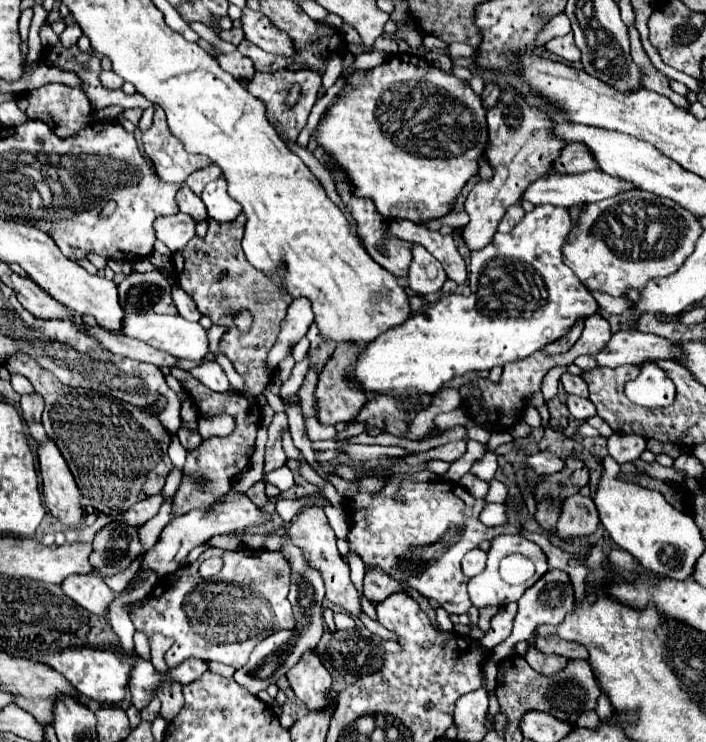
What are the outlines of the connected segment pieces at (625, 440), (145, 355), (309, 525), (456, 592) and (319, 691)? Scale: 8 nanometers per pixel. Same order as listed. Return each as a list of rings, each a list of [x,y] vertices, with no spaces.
[[[613,434],[609,438],[609,454],[619,462],[637,460],[639,454],[645,450],[647,440],[639,434]]]
[[[73,318],[89,336],[97,338],[103,348],[107,348],[109,352],[113,354],[119,354],[119,356],[127,356],[127,358],[133,358],[133,360],[139,360],[139,362],[149,362],[149,364],[155,364],[159,368],[173,368],[177,364],[177,358],[163,352],[163,350],[157,350],[153,346],[147,346],[145,342],[139,342],[135,338],[129,338],[129,336],[123,336],[123,334],[115,334],[115,332],[109,332],[109,330],[103,330],[99,326],[95,328],[87,328],[81,324],[81,318]]]
[[[305,506],[297,520],[287,528],[287,534],[285,536],[277,536],[277,534],[269,534],[263,542],[263,550],[269,550],[269,552],[279,552],[285,544],[285,540],[291,540],[293,546],[299,546],[303,550],[303,556],[307,558],[307,564],[309,566],[315,566],[315,570],[319,570],[321,578],[323,578],[323,584],[325,584],[325,590],[327,590],[327,598],[345,608],[351,616],[359,616],[361,612],[361,602],[359,602],[359,592],[355,590],[351,578],[349,578],[349,564],[343,562],[343,556],[339,554],[337,546],[335,546],[335,532],[333,528],[329,526],[327,522],[327,516],[323,512],[321,506]]]
[[[403,480],[393,496],[381,496],[381,490],[359,490],[347,498],[345,506],[351,526],[347,540],[365,568],[381,568],[397,582],[407,582],[425,598],[437,600],[449,614],[465,614],[471,608],[471,600],[467,594],[469,578],[461,572],[463,556],[483,540],[499,534],[517,534],[521,526],[519,504],[507,504],[509,524],[497,528],[487,528],[479,522],[483,506],[485,500],[473,498],[451,480]]]
[[[307,652],[297,666],[287,672],[291,688],[303,700],[309,712],[319,712],[327,706],[327,692],[331,690],[331,676],[315,652]]]

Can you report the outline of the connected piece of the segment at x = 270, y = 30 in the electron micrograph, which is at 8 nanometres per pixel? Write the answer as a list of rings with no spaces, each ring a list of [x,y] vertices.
[[[243,8],[241,22],[243,22],[245,38],[249,42],[253,42],[255,46],[261,46],[265,52],[279,54],[279,56],[295,54],[295,46],[293,46],[291,38],[287,38],[287,34],[283,34],[283,30],[277,30],[267,20],[267,16],[263,16],[261,12]]]

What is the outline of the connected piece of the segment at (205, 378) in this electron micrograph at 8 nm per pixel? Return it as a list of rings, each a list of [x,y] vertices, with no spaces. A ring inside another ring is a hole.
[[[203,362],[195,370],[191,370],[191,376],[211,388],[213,392],[227,392],[229,390],[229,380],[223,372],[223,368],[217,362]]]

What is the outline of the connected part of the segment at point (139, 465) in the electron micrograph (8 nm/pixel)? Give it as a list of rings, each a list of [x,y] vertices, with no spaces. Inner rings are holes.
[[[11,354],[11,358],[5,362],[5,368],[9,372],[27,376],[33,388],[43,394],[45,410],[41,424],[67,460],[79,492],[81,478],[85,478],[83,492],[87,492],[87,498],[89,492],[93,494],[91,498],[95,510],[117,514],[121,508],[129,508],[163,490],[165,478],[173,470],[173,464],[167,458],[171,434],[167,434],[157,416],[149,412],[145,414],[127,402],[97,390],[67,388],[57,376],[41,368],[27,354]]]

